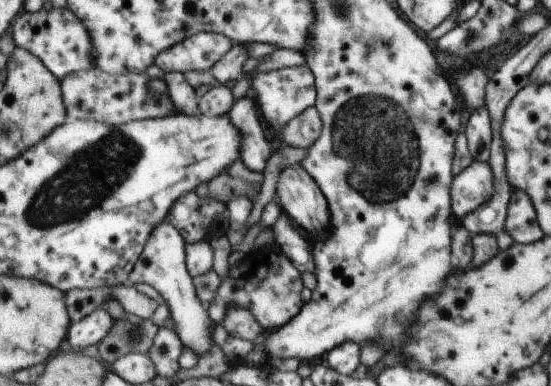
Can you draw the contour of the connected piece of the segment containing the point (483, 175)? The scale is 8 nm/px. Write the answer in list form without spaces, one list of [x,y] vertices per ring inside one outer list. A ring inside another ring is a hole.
[[[472,161],[453,182],[453,211],[459,221],[484,206],[496,194],[496,177],[487,162]]]

